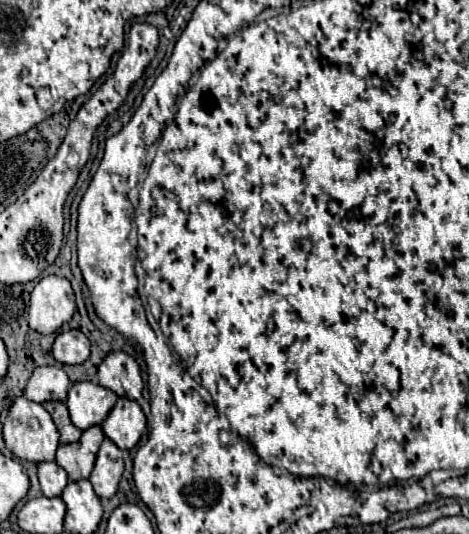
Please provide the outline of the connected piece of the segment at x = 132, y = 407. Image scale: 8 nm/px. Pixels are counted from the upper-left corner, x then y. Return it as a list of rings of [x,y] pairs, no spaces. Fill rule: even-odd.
[[[118,398],[106,420],[102,422],[106,438],[116,442],[122,450],[130,450],[138,444],[146,430],[146,416],[136,400]]]

